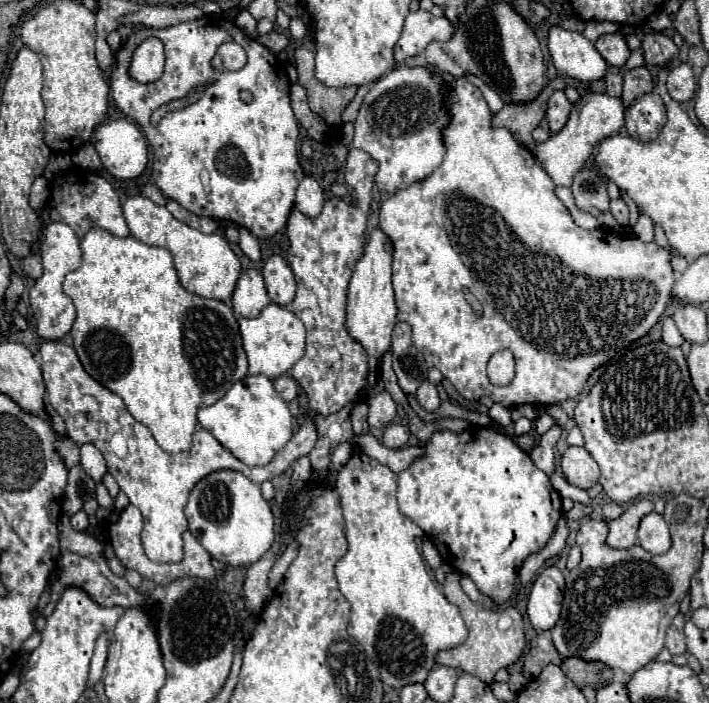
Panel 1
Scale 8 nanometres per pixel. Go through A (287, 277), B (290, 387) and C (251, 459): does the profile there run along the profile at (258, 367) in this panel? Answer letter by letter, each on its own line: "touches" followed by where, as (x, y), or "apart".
A: touches (278, 304)
B: touches (281, 375)
C: touches (261, 374)

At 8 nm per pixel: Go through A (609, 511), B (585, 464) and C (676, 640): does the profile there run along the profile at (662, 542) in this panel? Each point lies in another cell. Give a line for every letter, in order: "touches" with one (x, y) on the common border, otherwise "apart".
A: apart
B: apart
C: apart

